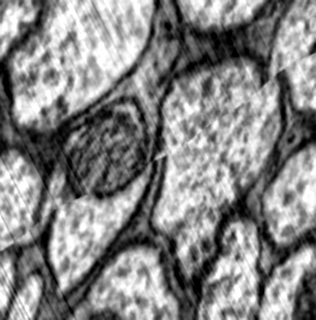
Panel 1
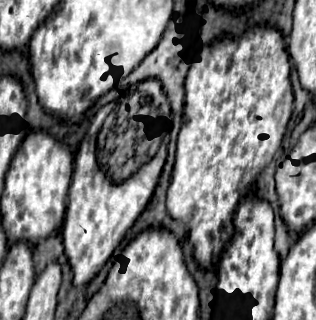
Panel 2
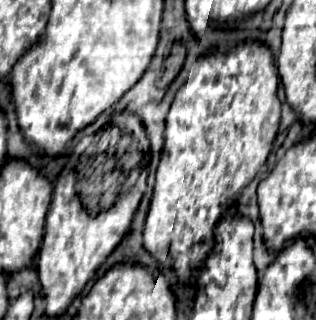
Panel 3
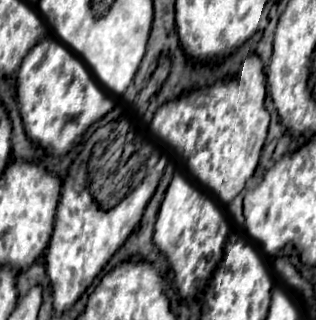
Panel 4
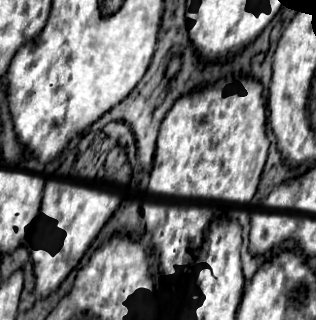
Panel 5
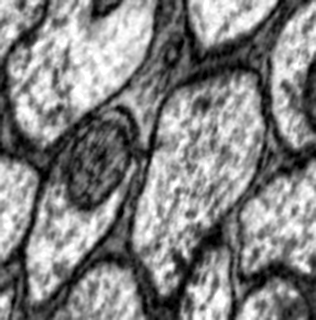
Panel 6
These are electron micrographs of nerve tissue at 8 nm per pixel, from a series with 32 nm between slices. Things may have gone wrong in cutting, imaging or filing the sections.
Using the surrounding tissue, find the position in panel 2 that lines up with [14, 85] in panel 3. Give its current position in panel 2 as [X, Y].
[32, 58]

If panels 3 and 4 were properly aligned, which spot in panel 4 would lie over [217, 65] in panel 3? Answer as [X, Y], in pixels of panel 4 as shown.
[192, 104]

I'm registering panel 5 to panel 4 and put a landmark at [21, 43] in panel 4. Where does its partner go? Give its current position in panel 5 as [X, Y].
[8, 44]

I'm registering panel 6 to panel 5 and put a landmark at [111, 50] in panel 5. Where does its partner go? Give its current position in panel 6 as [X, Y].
[109, 38]

